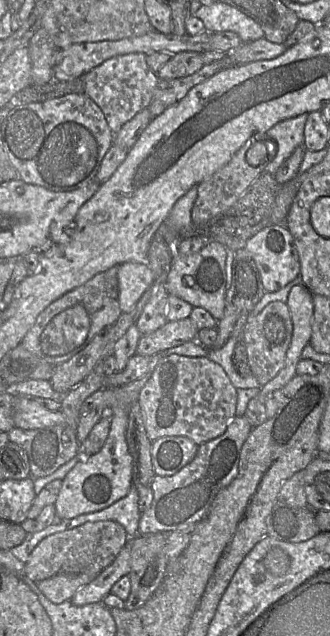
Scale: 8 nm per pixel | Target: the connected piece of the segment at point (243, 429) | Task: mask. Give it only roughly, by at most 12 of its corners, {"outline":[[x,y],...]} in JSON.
{"outline":[[236,415],[175,475],[154,476],[138,535],[196,525],[237,475]]}

